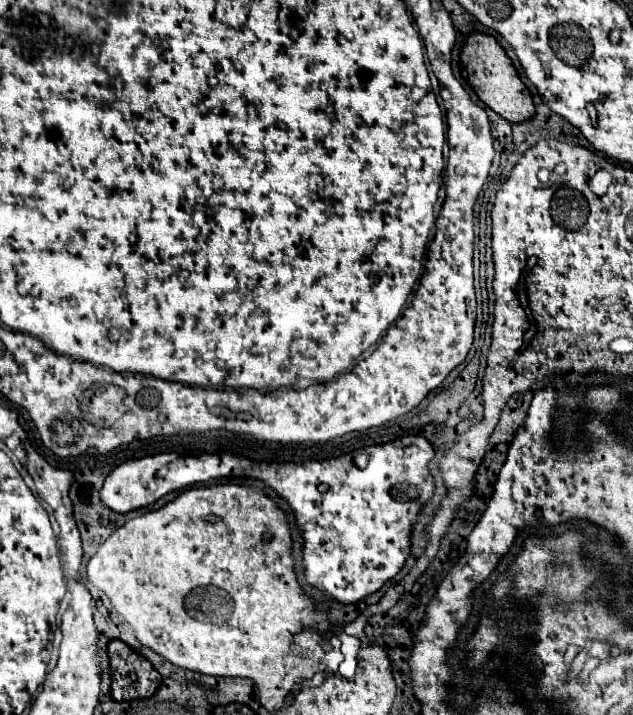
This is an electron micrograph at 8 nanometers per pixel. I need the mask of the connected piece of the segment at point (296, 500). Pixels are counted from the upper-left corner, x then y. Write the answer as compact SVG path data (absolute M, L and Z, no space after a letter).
M409 435L385 445L369 447L365 451L371 455L365 469L359 469L351 455L341 455L303 465L281 463L277 465L277 475L269 481L269 487L291 505L295 523L301 529L303 573L307 583L341 605L353 605L379 591L401 571L405 559L409 557L411 523L433 495L433 477L427 471L427 463L433 457L433 447L425 437Z

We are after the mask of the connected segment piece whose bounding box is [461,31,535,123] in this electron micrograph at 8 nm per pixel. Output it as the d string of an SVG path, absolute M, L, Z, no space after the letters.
M479 31L469 33L469 37L461 49L461 67L465 71L467 83L479 95L479 99L489 109L499 113L503 119L507 119L511 123L521 123L535 115L535 107L533 107L527 87L521 83L521 79L513 67L513 61L507 57L507 53L503 51L503 47L497 43L495 37L479 33Z

